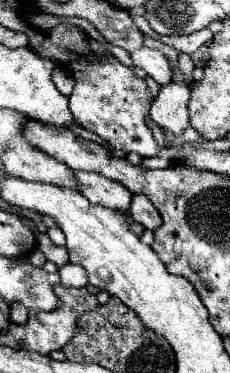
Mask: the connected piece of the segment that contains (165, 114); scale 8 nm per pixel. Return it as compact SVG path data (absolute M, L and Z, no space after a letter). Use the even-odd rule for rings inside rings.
M169 82L167 86L161 86L159 96L153 100L149 110L151 120L177 136L183 134L183 130L189 126L189 98L191 88L185 84Z

